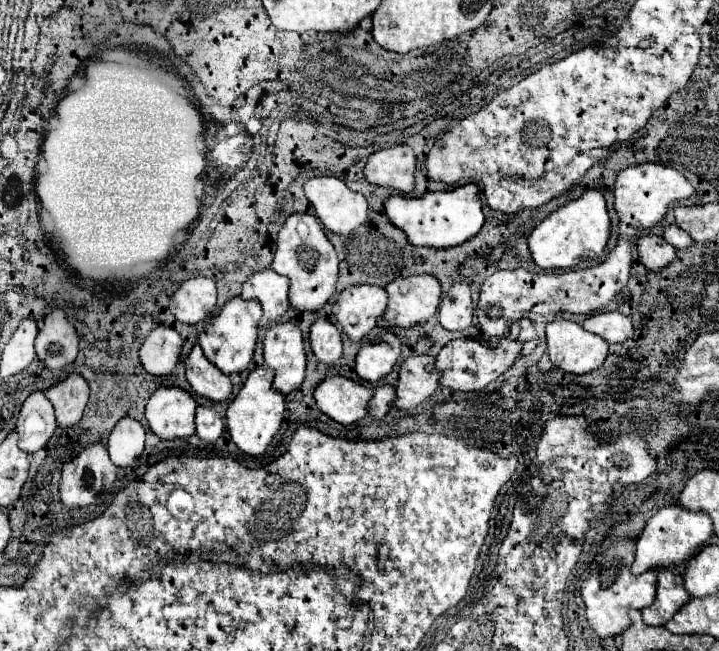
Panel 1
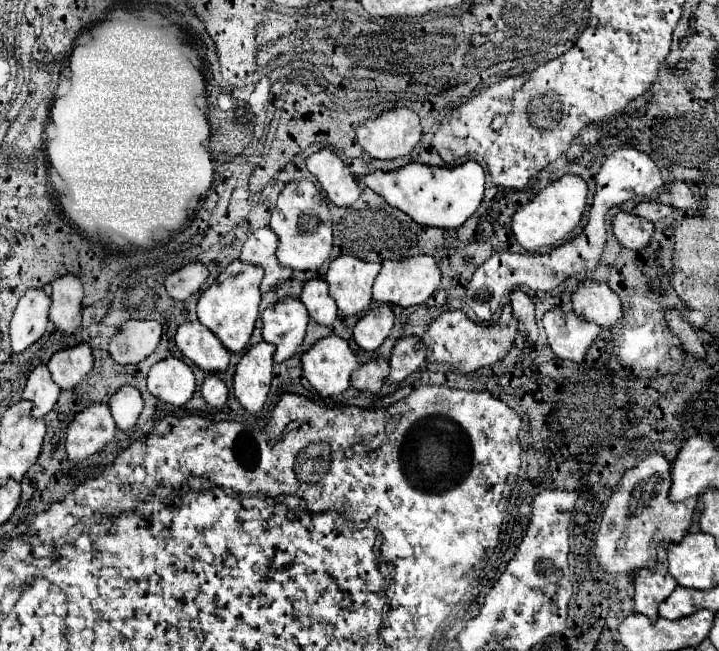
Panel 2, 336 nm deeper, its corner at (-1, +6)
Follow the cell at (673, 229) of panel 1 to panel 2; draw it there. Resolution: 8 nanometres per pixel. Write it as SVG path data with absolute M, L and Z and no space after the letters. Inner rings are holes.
M641 201L641 203L635 205L635 213L639 217L645 217L645 219L649 219L649 221L655 223L655 221L659 221L663 217L669 217L673 213L673 207L663 205L659 201Z

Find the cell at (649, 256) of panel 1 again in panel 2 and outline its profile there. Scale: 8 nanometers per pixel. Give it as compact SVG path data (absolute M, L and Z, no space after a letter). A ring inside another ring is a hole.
M619 211L611 221L613 235L619 239L619 243L627 249L641 251L647 247L651 235L653 235L653 223L647 219L641 219L635 213Z

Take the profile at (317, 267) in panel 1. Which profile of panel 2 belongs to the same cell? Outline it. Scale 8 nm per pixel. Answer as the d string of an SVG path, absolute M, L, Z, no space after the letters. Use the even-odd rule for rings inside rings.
M293 181L277 197L277 205L271 215L269 227L279 237L277 259L281 265L295 271L315 271L321 267L331 253L333 235L331 235L331 215L323 193L311 181Z

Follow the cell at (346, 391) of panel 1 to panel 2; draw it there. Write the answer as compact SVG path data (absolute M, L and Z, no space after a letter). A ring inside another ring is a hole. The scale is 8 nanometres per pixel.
M327 335L301 355L307 381L323 395L339 395L349 387L351 371L359 367L359 359L349 343L337 335Z

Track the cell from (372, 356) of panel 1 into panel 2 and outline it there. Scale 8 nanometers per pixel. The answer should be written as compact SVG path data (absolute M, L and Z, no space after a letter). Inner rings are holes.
M379 305L369 309L355 325L353 339L365 351L375 351L393 327L393 311L389 305Z

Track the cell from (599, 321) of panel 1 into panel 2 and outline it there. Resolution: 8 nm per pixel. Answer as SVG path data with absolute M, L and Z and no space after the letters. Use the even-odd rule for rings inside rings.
M593 279L579 281L577 289L571 295L573 311L589 321L595 321L601 327L611 327L621 319L621 301L615 291L603 283Z

